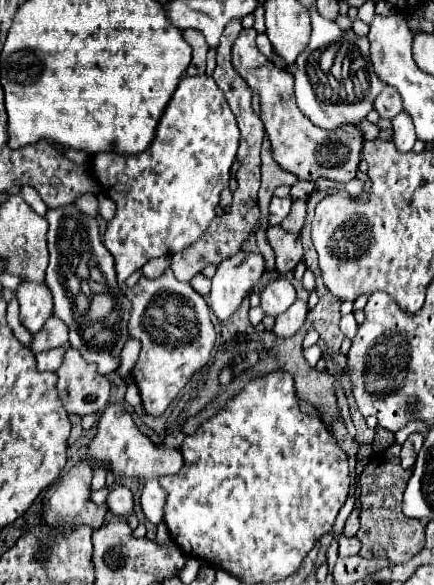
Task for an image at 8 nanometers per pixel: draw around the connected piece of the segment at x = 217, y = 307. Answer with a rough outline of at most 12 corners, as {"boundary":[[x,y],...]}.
{"boundary":[[239,251],[217,265],[209,305],[227,321],[255,291],[263,257]]}

